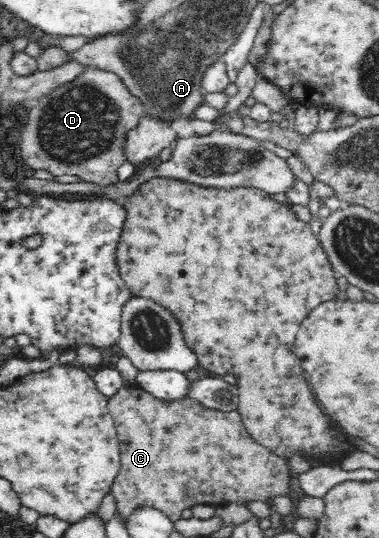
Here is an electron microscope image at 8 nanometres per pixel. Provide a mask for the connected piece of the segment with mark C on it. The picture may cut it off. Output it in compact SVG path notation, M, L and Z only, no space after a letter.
M126 385L121 388L119 392L107 397L107 410L113 417L116 433L119 439L119 464L120 468L115 474L112 482L112 494L116 500L116 508L120 514L125 517L131 508L139 506L139 504L150 504L159 510L165 511L173 520L181 517L181 512L185 508L191 508L195 504L215 504L233 503L239 498L244 500L265 500L271 495L285 495L288 490L288 468L287 459L280 457L277 453L273 452L268 446L263 446L248 430L242 421L240 412L235 410L215 410L211 409L204 404L199 403L195 399L188 397L181 402L162 402L154 398L149 392L142 390L136 386Z

